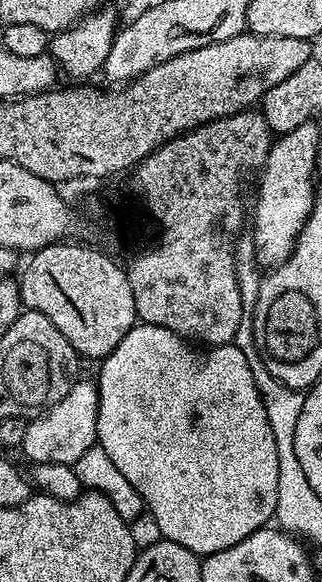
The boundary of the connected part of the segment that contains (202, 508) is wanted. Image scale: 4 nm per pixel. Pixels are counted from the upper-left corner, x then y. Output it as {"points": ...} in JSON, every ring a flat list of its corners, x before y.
{"points":[[139,322,132,330,128,330,128,334,124,334,124,338,120,338,120,344,101,361,99,368,102,369,99,370,98,376,96,375,98,385,96,444,104,448,108,457,112,458,116,469,120,470,139,492,145,504,145,511,154,519,156,526,160,526,165,539,192,550,199,558,205,558,220,550,228,550,228,546,236,546,236,542,244,542,244,538,248,538,253,532,259,532,274,520,276,478,280,478,280,461,276,459,276,438,272,434,272,426,268,422,262,396,258,393,258,384,252,378,252,370,248,370,248,358,244,358,242,351,235,348,233,343,219,344,209,350,199,350,172,330,164,330,164,326]]}

